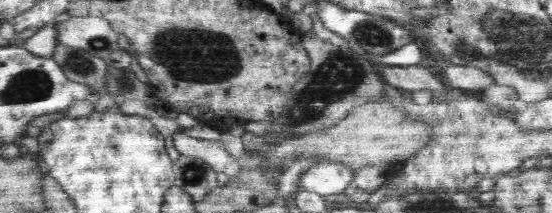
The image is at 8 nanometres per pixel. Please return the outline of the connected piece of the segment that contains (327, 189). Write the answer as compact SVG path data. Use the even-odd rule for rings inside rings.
M321 161L299 175L299 190L316 192L321 196L340 193L347 186L352 186L354 172L355 170L344 164Z

